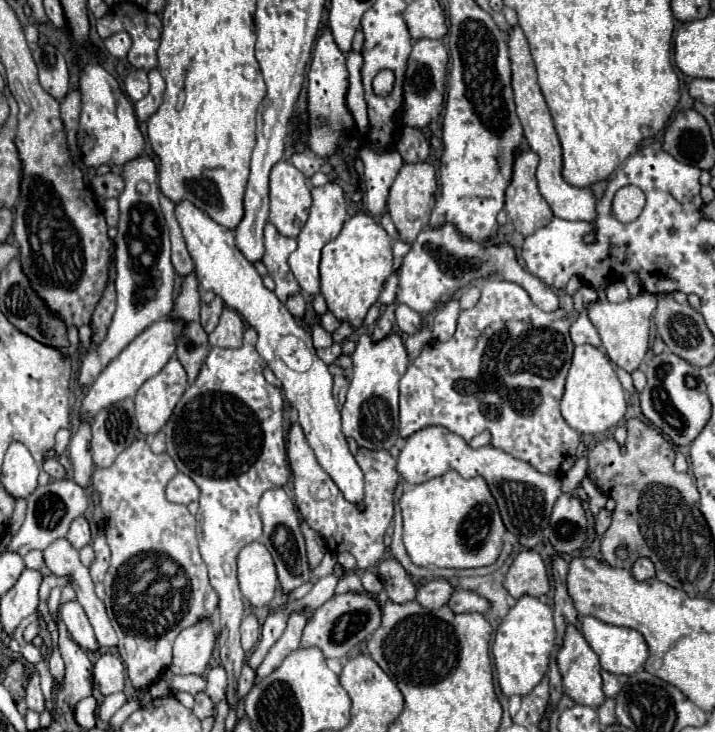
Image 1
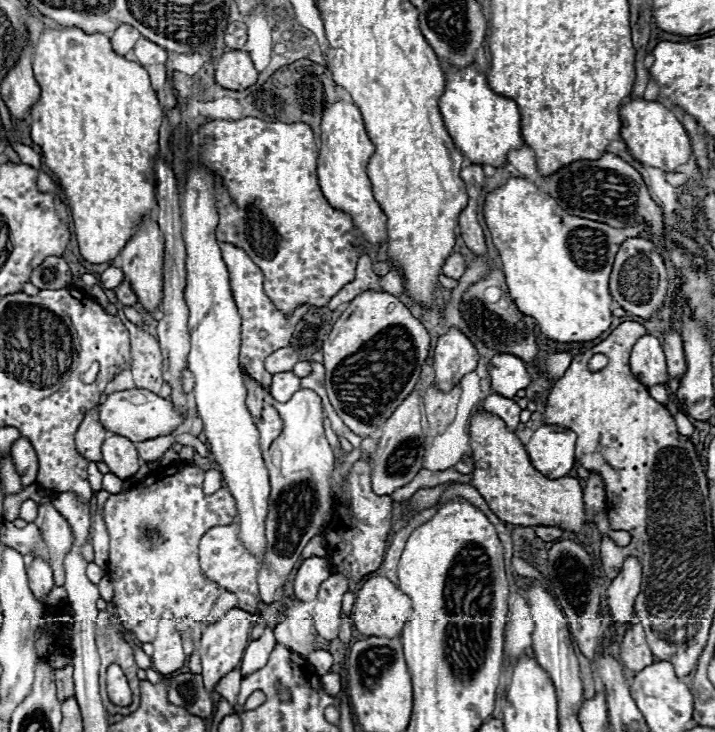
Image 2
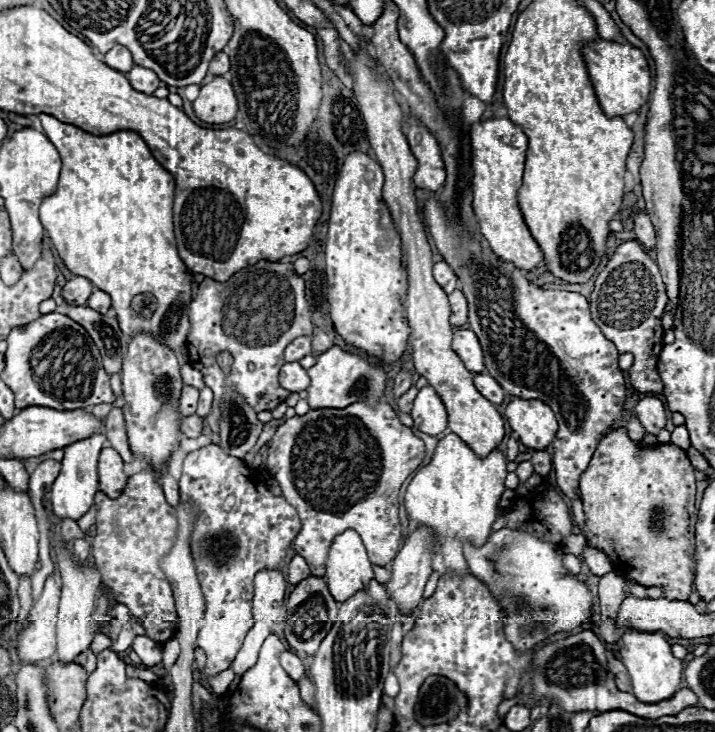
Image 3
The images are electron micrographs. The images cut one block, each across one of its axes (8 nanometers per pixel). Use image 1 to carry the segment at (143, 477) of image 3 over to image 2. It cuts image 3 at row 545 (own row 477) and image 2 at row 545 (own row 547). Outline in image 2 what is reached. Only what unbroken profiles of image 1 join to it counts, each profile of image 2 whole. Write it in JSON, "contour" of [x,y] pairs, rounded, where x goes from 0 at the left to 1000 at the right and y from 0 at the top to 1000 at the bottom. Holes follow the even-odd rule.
{"contour":[[[271,631],[255,634],[255,637],[232,637],[232,639],[227,637],[213,642],[182,672],[157,675],[145,689],[145,713],[154,730],[151,787],[159,798],[157,822],[165,831],[168,852],[176,861],[182,861],[196,877],[215,874],[218,852],[232,833],[243,839],[246,858],[257,863],[271,852],[283,850],[294,839],[305,817],[305,801],[299,795],[291,795],[283,787],[283,779],[277,770],[277,740],[294,721],[324,716],[333,697],[330,697],[327,680],[316,667],[308,667],[299,675],[285,678],[283,658],[285,658],[285,642]]]}

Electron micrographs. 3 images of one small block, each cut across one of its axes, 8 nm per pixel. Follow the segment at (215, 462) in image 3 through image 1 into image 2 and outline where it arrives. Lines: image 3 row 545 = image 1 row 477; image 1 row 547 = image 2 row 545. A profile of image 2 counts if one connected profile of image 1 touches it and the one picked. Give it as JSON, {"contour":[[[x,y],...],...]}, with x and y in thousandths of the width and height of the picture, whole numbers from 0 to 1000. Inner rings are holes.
{"contour":[[[324,713],[319,719],[302,719],[294,721],[283,738],[280,738],[280,776],[288,792],[302,795],[305,803],[313,803],[319,809],[327,809],[333,817],[333,833],[350,836],[355,844],[364,842],[364,814],[361,814],[361,798],[358,798],[358,784],[364,776],[364,765],[352,757],[344,754],[341,743],[333,738],[333,713]]]}

